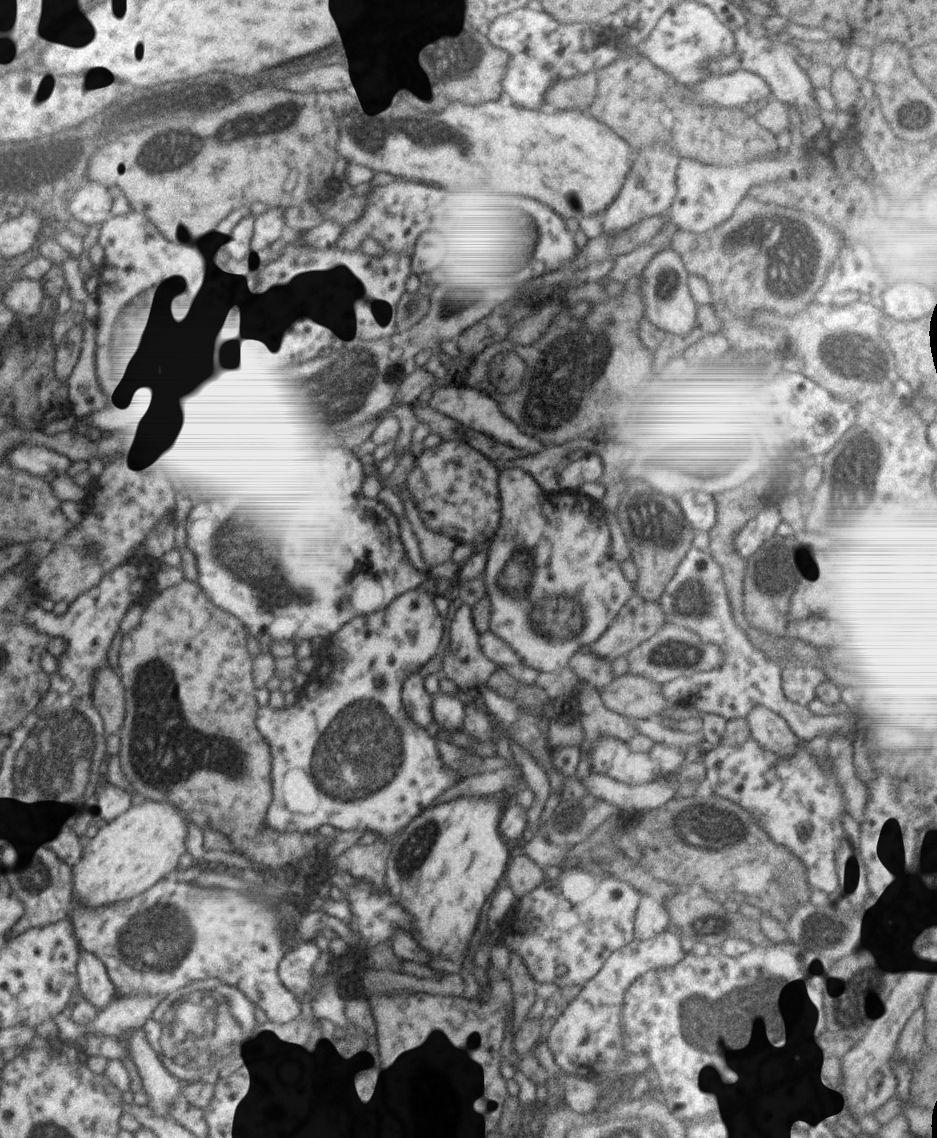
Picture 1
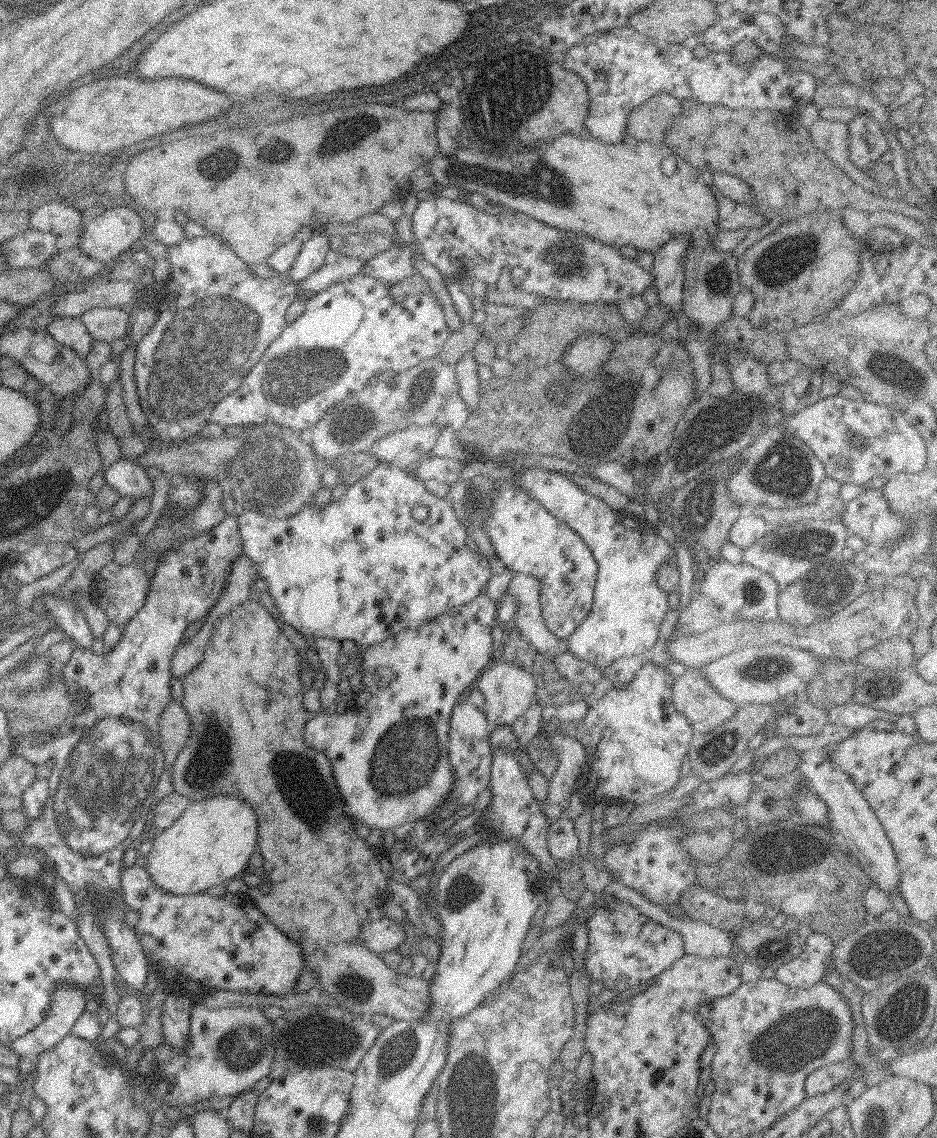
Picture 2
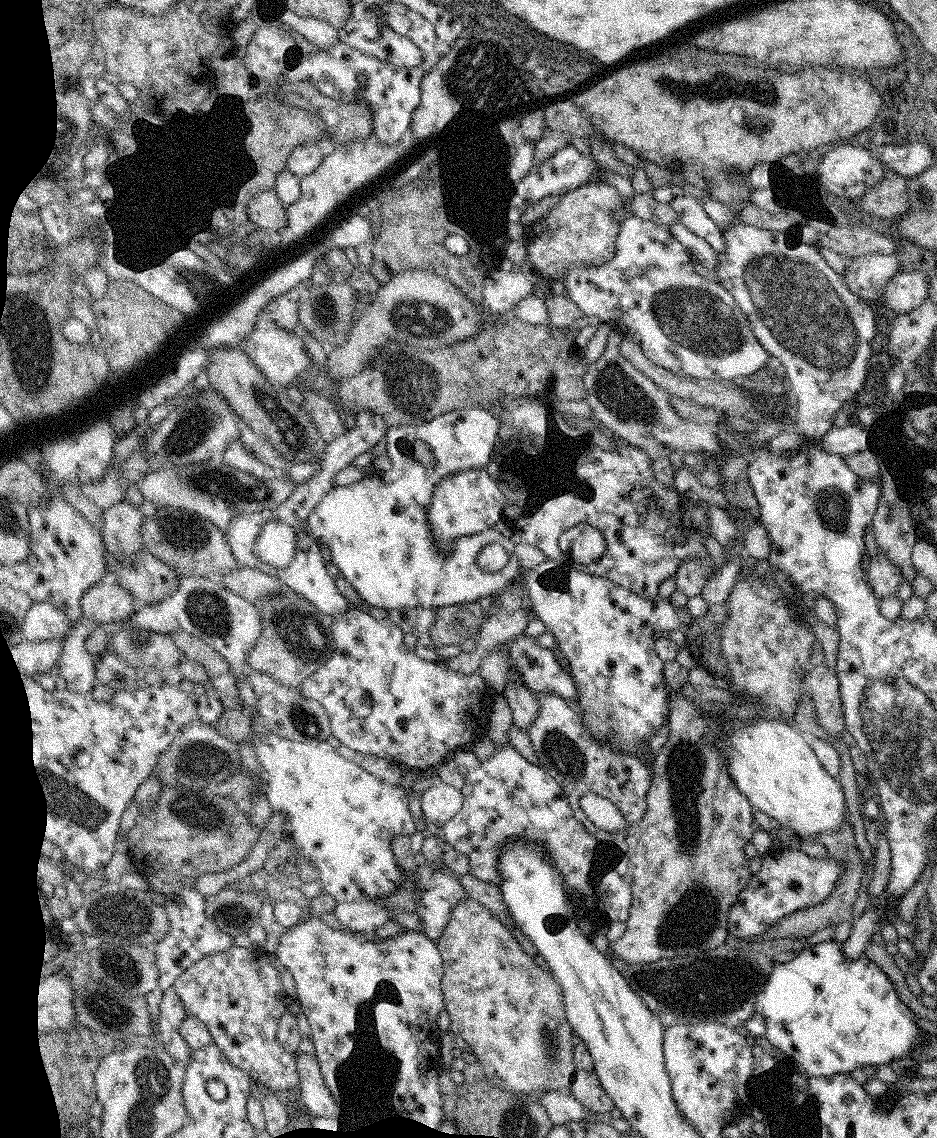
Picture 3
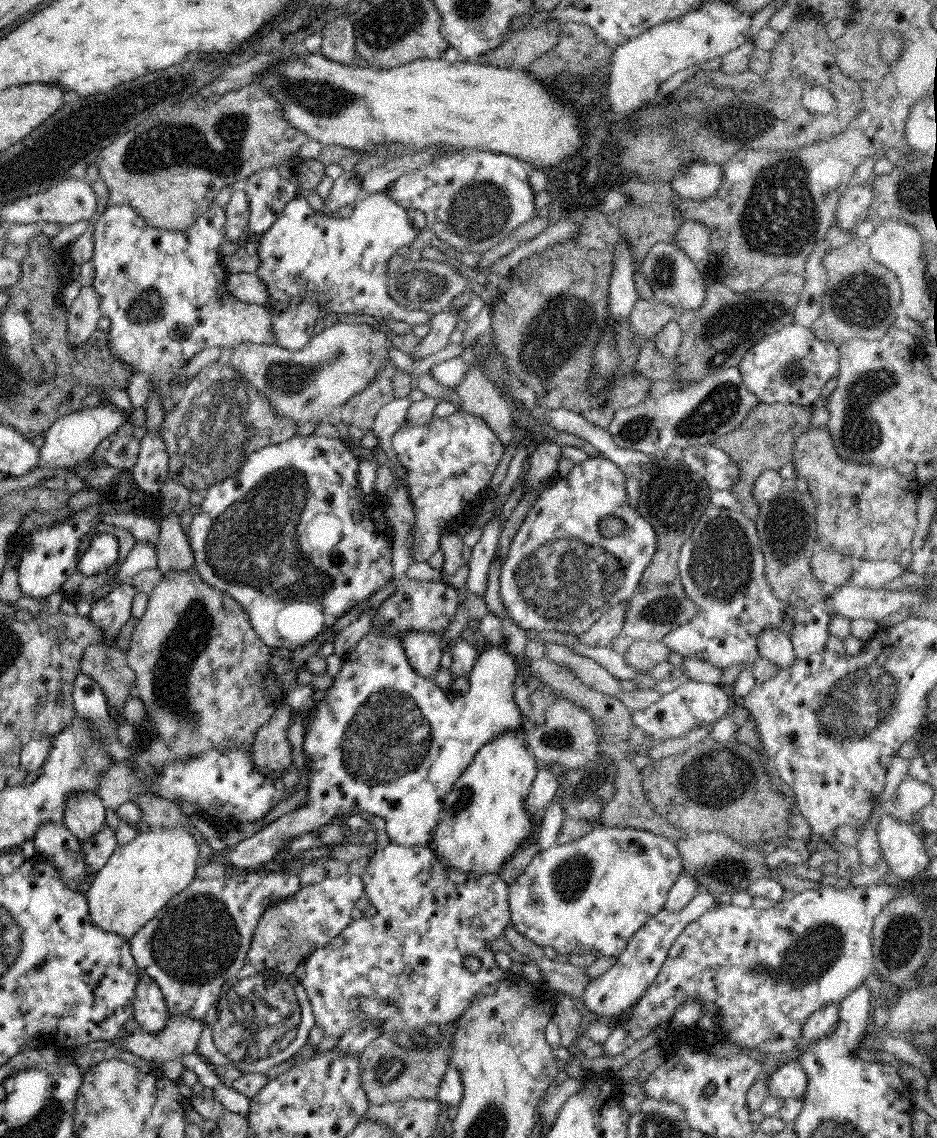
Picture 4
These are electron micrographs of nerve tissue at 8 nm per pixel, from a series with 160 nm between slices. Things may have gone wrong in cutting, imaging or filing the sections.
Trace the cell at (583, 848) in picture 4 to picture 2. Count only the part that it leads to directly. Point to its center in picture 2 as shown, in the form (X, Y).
(625, 948)

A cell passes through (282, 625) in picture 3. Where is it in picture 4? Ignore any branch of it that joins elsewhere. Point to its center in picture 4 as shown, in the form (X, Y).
(641, 655)

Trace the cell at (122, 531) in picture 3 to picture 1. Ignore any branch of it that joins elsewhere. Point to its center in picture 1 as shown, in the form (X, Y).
(880, 476)

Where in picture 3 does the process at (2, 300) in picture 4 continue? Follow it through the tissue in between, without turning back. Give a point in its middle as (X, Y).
(865, 277)

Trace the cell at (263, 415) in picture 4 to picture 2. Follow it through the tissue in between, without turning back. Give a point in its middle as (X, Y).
(277, 474)

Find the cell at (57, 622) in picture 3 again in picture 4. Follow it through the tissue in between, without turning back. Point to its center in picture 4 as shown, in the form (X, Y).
(873, 575)

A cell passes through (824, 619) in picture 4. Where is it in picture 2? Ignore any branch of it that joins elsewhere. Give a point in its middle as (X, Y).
(857, 716)

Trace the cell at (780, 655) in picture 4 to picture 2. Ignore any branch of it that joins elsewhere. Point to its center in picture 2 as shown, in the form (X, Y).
(850, 815)

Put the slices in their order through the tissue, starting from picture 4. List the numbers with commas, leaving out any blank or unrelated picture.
4, 1, 2, 3

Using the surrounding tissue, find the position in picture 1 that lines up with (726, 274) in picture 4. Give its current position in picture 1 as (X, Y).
(738, 324)

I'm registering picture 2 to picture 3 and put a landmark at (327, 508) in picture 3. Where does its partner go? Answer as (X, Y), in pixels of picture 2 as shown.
(672, 558)

